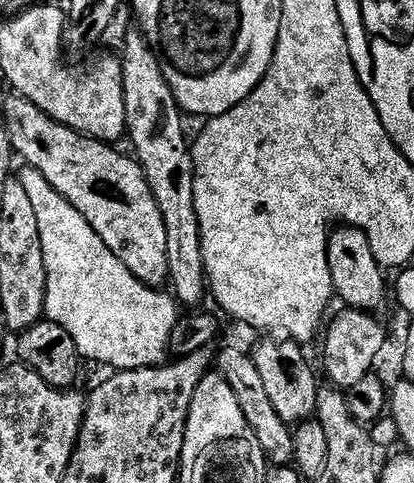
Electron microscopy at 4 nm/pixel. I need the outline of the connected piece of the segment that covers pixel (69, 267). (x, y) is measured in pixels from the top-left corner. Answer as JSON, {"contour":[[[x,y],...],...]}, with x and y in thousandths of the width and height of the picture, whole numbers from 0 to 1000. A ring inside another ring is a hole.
{"contour":[[[53,344],[46,369],[68,414],[85,431],[85,458],[94,458],[94,499],[104,507],[104,549],[114,557],[114,607],[109,609],[106,658],[123,663],[133,673],[152,673],[162,689],[181,704],[198,745],[225,752],[246,752],[254,760],[273,760],[275,770],[333,768],[348,760],[384,760],[401,749],[408,725],[413,681],[423,681],[432,658],[432,636],[415,609],[396,600],[357,594],[336,582],[249,507],[249,499],[210,466],[200,441],[181,433],[138,393],[118,381],[82,346]]]}

